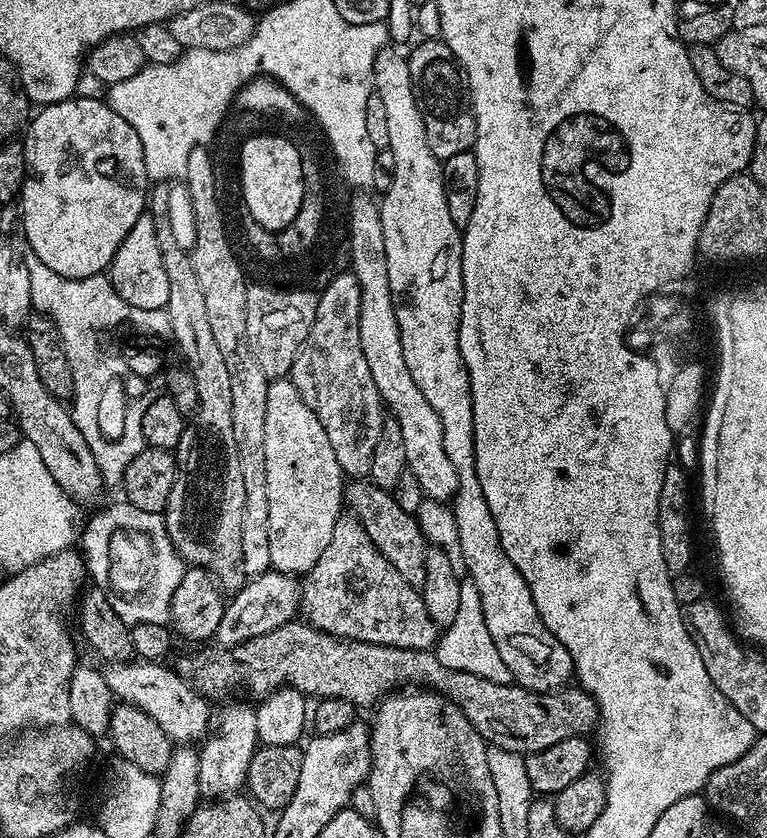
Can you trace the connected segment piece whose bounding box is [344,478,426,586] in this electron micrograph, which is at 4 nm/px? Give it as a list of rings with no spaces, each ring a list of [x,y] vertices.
[[[356,478],[344,489],[344,504],[349,508],[351,515],[362,522],[366,534],[370,534],[370,542],[378,546],[382,558],[406,578],[406,582],[420,586],[424,583],[426,574],[424,553],[426,551],[426,541],[420,523],[416,521],[413,513],[402,510],[398,502],[387,488],[377,488],[375,484],[364,478]]]

